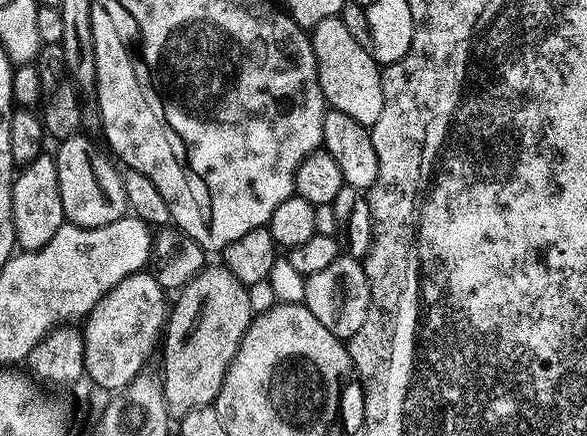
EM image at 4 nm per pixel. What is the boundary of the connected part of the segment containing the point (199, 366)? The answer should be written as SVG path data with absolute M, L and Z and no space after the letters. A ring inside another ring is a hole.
M206 266L202 271L195 276L189 284L184 285L183 288L179 289L178 295L180 296L176 300L176 305L171 305L170 311L166 316L166 331L162 336L162 350L164 346L164 368L162 367L162 379L164 381L164 397L168 403L171 415L173 417L179 418L185 416L190 410L195 408L201 408L207 404L215 405L216 395L218 390L222 386L222 378L226 374L228 369L228 364L234 358L234 354L238 350L238 346L242 342L242 338L246 334L248 325L252 323L252 317L254 311L251 308L250 298L248 297L248 289L242 282L238 282L238 278L234 278L234 274L230 274L230 270L223 266L217 266L217 268L212 268L212 266Z

